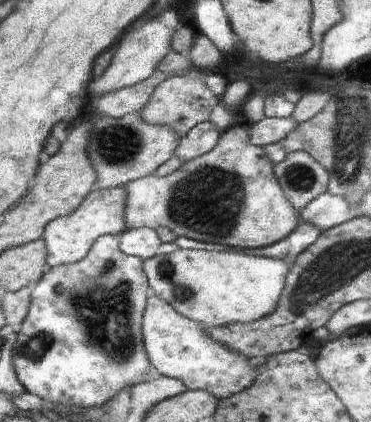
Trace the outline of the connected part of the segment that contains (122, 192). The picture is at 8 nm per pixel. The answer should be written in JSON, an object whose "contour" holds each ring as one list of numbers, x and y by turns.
{"contour":[[95,189,82,201,77,212,58,217,45,229,41,237,48,247,48,263,51,268,70,265,85,260,93,246,103,236,118,236,126,230,126,212,129,194,126,189]]}

